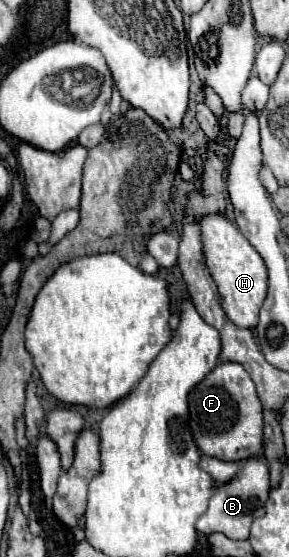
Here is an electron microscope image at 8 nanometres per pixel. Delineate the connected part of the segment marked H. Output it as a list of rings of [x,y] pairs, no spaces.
[[[208,215],[202,219],[202,243],[208,271],[218,285],[220,305],[226,317],[244,329],[254,329],[258,325],[258,313],[268,291],[268,271],[264,259],[250,245],[250,241],[230,223],[224,215]]]

